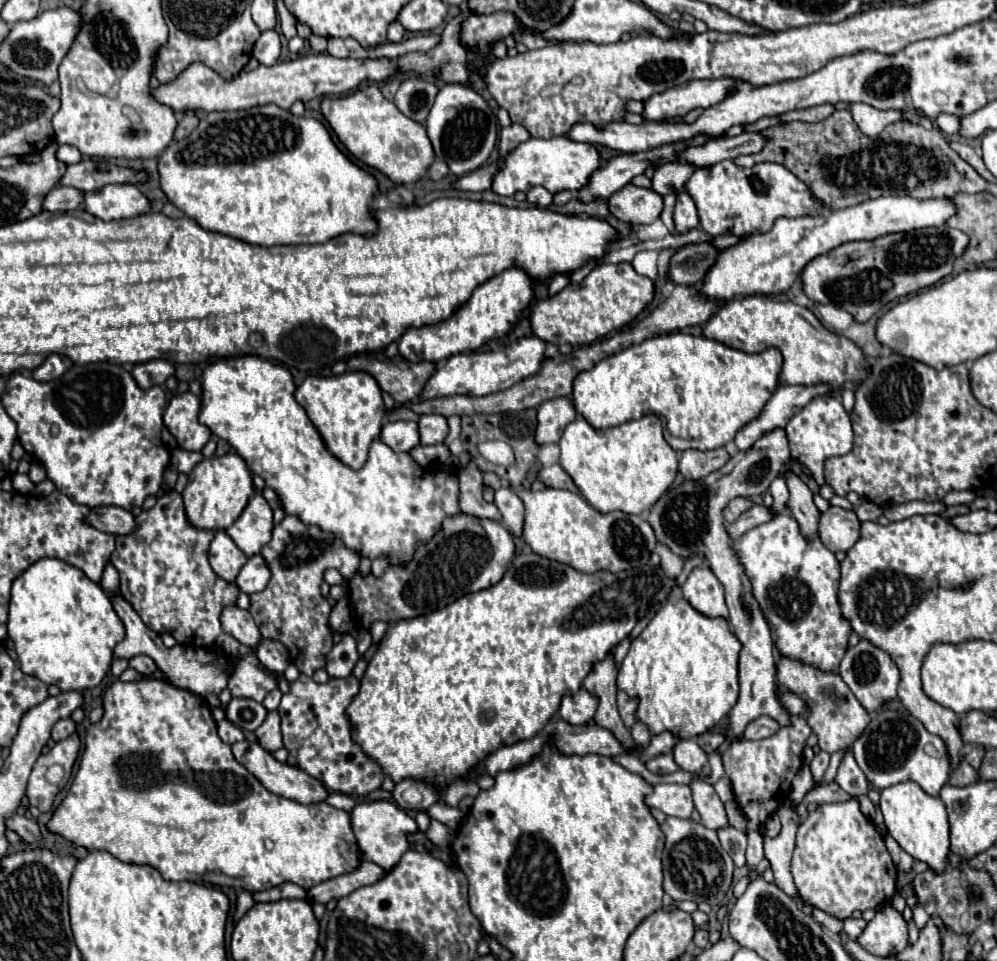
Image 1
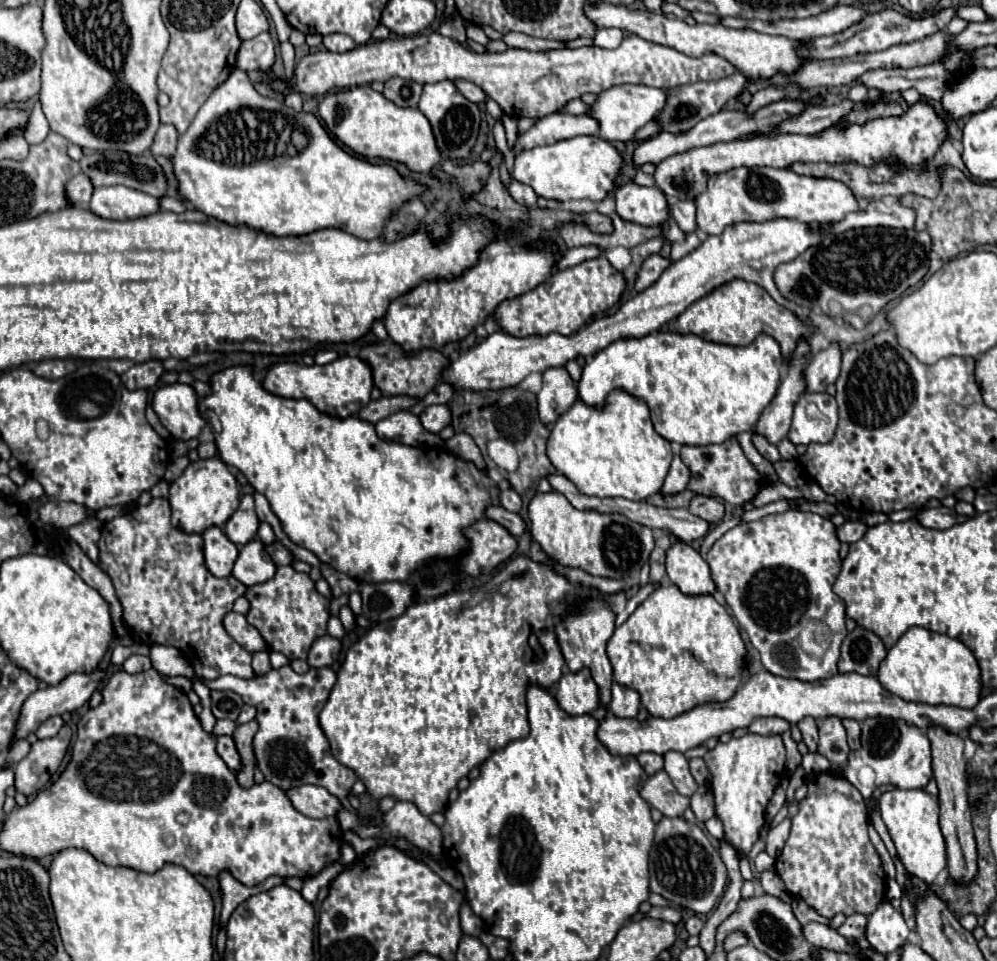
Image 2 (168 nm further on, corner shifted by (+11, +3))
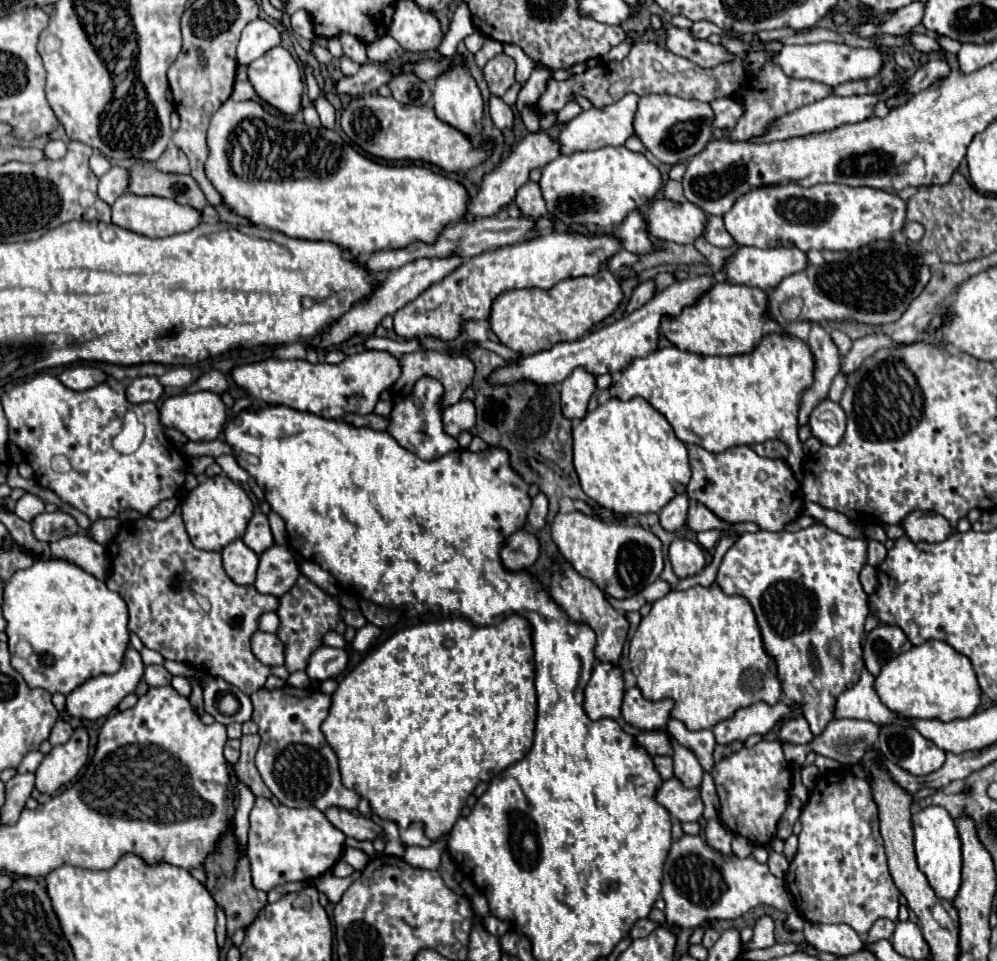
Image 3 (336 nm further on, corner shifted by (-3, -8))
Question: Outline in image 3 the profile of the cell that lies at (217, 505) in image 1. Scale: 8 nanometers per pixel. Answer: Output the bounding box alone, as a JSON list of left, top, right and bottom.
[182,476,254,552]

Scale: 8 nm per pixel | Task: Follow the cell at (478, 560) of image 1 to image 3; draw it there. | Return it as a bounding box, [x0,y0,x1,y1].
[502,528,540,570]

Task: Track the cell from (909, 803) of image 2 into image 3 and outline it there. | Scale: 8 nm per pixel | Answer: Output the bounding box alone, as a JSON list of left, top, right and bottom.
[912,806,962,902]

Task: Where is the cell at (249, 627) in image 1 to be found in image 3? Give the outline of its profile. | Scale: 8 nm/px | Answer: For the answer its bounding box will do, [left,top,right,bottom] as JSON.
[252,630,284,666]

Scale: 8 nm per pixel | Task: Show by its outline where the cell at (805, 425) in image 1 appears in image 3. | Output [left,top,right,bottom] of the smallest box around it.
[810,398,846,446]

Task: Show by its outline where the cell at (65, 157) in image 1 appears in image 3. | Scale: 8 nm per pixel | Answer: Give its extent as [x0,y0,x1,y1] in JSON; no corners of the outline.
[90,152,110,176]

